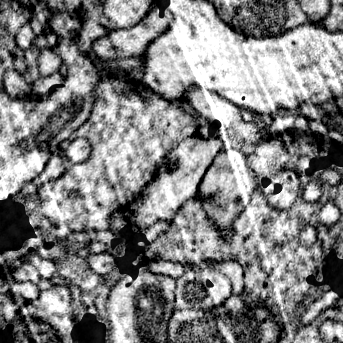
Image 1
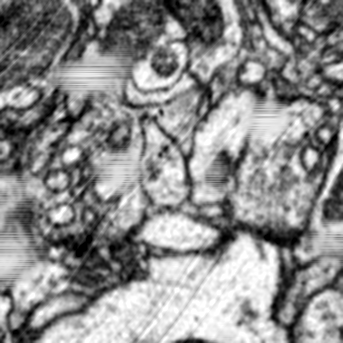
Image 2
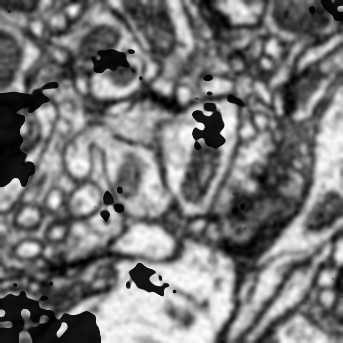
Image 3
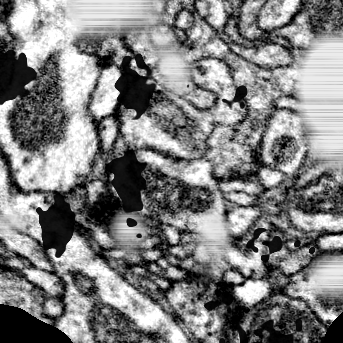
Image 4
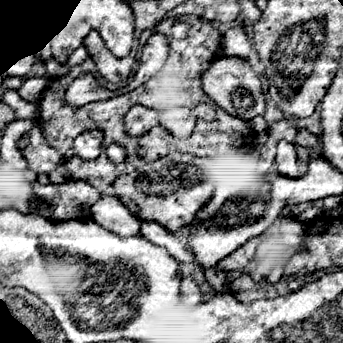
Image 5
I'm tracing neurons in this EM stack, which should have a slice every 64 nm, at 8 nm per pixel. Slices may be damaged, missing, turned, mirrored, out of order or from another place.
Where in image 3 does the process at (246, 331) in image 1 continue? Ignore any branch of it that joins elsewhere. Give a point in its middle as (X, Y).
(98, 40)

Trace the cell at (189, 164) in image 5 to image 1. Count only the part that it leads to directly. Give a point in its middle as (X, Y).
(226, 187)

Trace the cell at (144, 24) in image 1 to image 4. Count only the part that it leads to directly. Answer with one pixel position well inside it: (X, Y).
(26, 249)

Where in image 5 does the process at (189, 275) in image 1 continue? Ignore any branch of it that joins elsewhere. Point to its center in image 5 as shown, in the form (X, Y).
(232, 84)

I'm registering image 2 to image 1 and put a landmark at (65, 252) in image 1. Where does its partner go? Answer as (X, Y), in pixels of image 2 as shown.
(288, 71)

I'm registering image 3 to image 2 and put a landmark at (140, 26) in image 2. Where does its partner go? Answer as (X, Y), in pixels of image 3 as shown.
(107, 41)

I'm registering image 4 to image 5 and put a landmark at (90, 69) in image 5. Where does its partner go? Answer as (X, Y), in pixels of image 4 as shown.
(229, 7)

